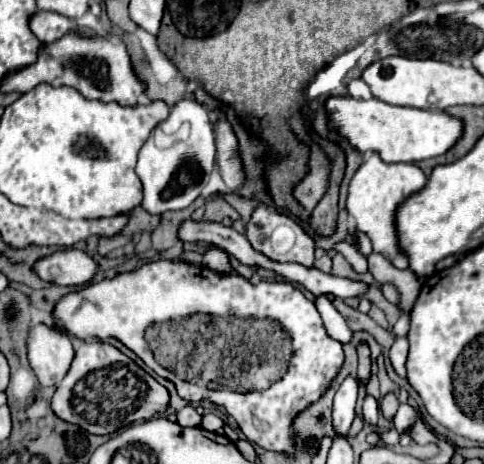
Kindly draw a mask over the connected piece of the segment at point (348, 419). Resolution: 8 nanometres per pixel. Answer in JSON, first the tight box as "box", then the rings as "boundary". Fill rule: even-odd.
{"box":[333,376,357,434],"boundary":[[[347,376],[341,388],[335,394],[333,402],[333,426],[339,434],[347,434],[355,416],[355,400],[357,400],[357,382],[353,376]]]}

